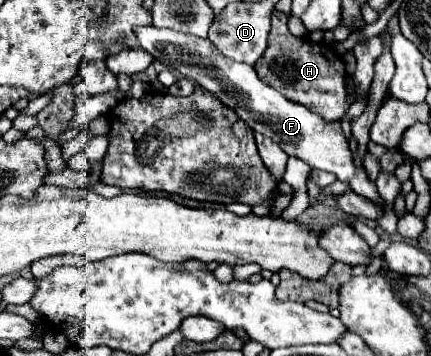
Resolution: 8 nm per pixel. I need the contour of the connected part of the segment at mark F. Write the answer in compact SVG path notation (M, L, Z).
M154 25L136 29L136 37L142 49L148 51L156 61L164 63L168 69L178 69L178 77L184 77L194 85L210 91L218 101L232 109L252 131L258 131L278 143L286 155L298 157L314 169L334 173L340 181L348 183L354 193L370 199L380 209L386 209L384 199L376 189L376 183L368 179L364 169L354 165L354 157L348 149L348 141L344 137L340 121L324 121L320 115L312 113L304 105L286 99L270 85L264 85L256 75L254 67L228 59L208 39L192 37L190 33L180 33L172 29L156 29Z

